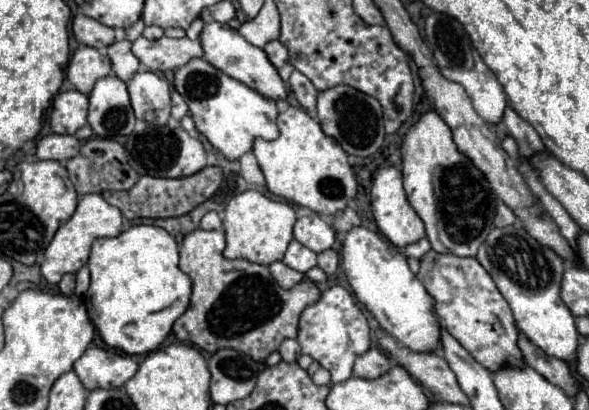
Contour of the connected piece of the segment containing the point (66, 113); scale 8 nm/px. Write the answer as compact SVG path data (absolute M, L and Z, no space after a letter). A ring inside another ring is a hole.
M72 89L58 93L52 103L50 127L54 133L74 135L80 127L86 125L86 111L88 111L88 95Z

